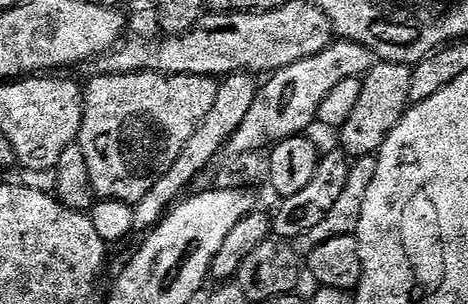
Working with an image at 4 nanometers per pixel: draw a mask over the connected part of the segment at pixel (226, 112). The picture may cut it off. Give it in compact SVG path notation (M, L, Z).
M233 74L225 76L219 81L218 98L214 98L214 107L210 110L210 114L206 114L206 118L200 121L198 130L194 130L194 138L190 138L190 142L186 142L186 146L180 157L174 162L174 166L170 166L170 170L166 170L166 174L162 178L158 178L158 182L154 182L154 186L150 186L146 198L142 198L137 204L132 205L134 229L151 230L155 228L168 215L173 205L189 191L187 188L211 166L212 159L219 152L225 151L228 139L235 134L238 126L242 126L246 114L250 114L250 106L254 106L258 84L252 80L255 79L248 74Z

